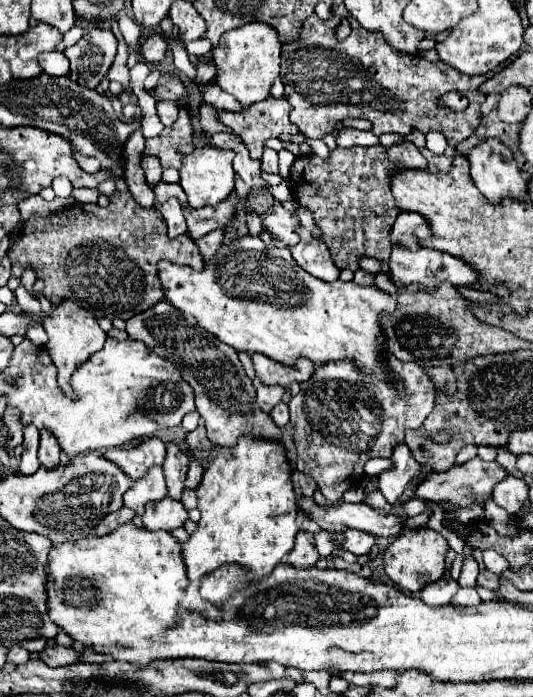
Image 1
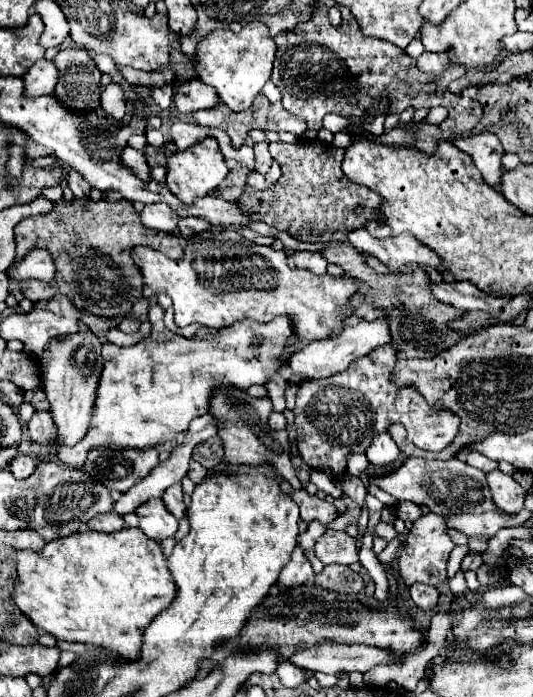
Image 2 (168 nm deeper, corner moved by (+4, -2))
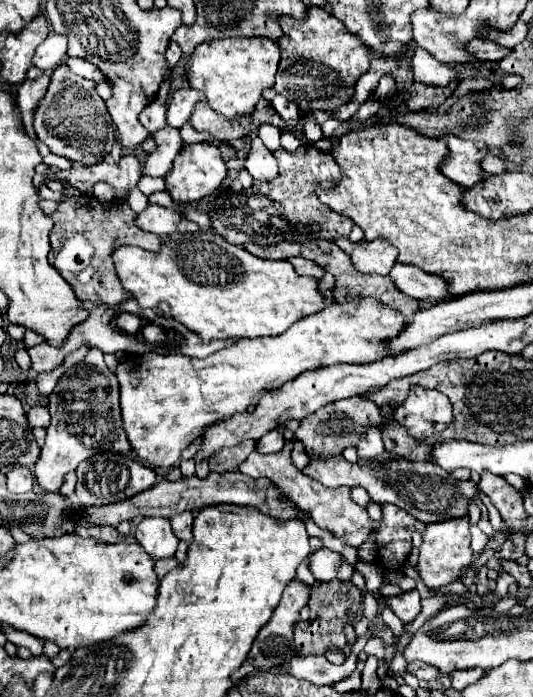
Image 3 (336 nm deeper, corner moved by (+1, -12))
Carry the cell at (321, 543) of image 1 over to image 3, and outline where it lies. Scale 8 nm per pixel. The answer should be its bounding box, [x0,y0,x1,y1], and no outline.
[308,548,354,582]

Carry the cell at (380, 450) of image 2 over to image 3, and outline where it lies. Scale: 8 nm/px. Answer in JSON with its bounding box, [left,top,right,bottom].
[356,428,384,458]

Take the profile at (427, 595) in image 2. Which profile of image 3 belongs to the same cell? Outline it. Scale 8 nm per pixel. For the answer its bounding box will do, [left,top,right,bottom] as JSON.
[382,590,420,624]

